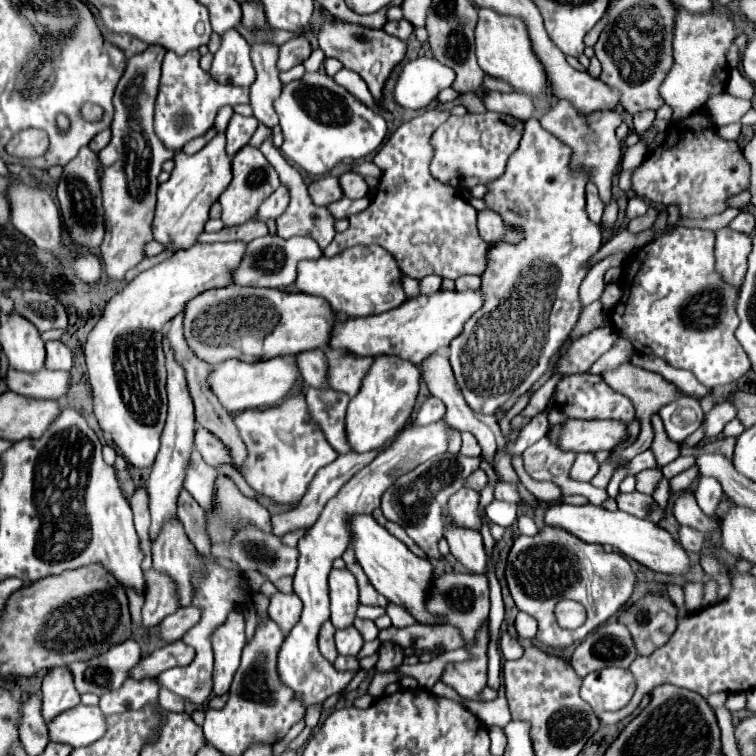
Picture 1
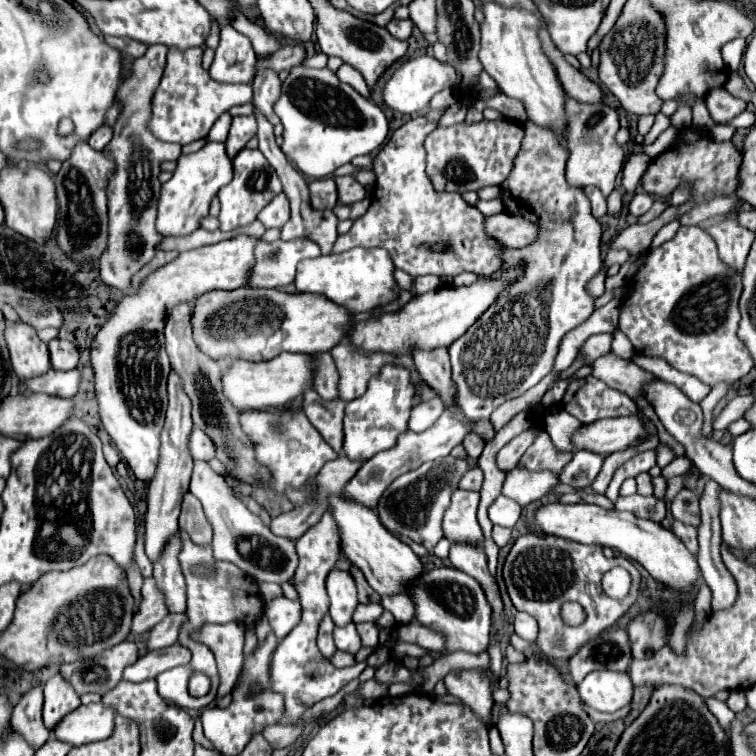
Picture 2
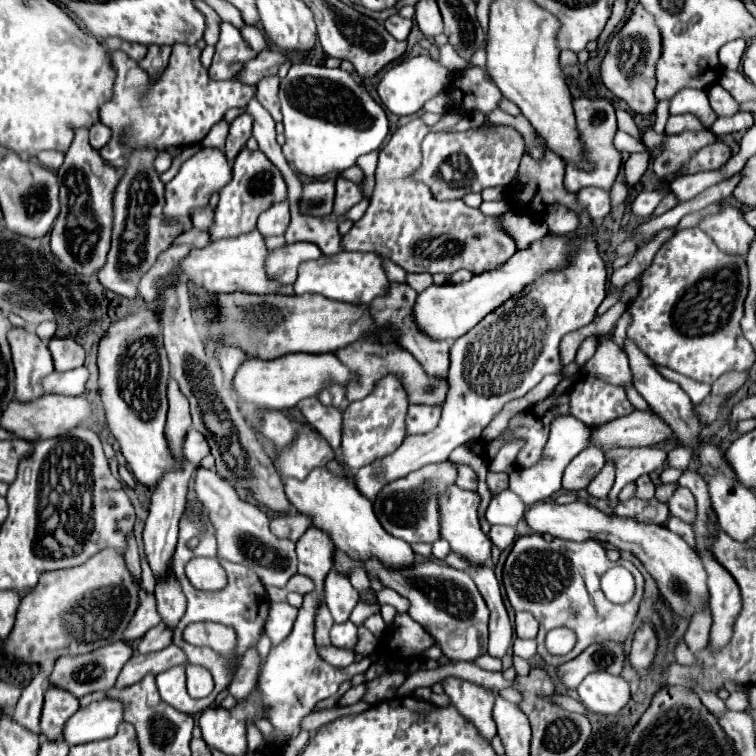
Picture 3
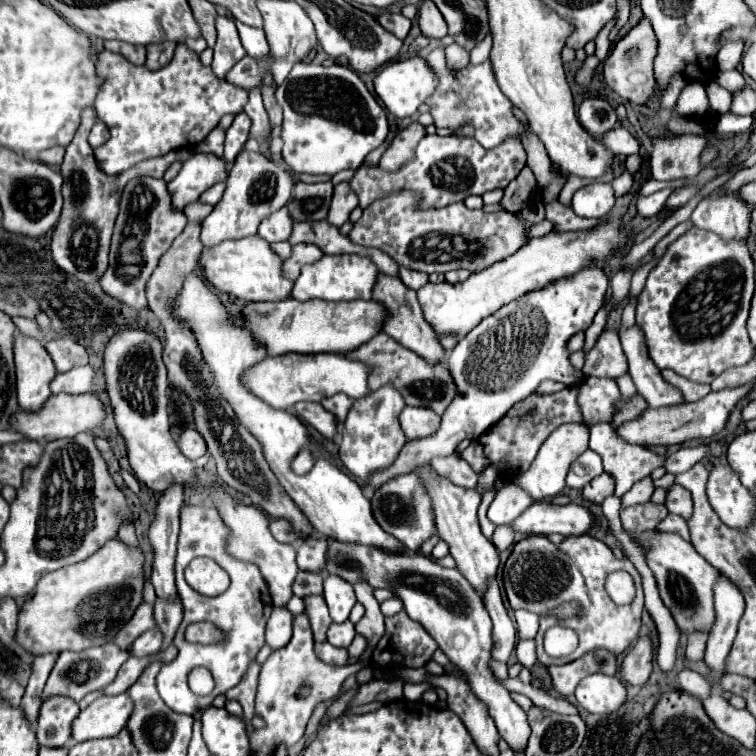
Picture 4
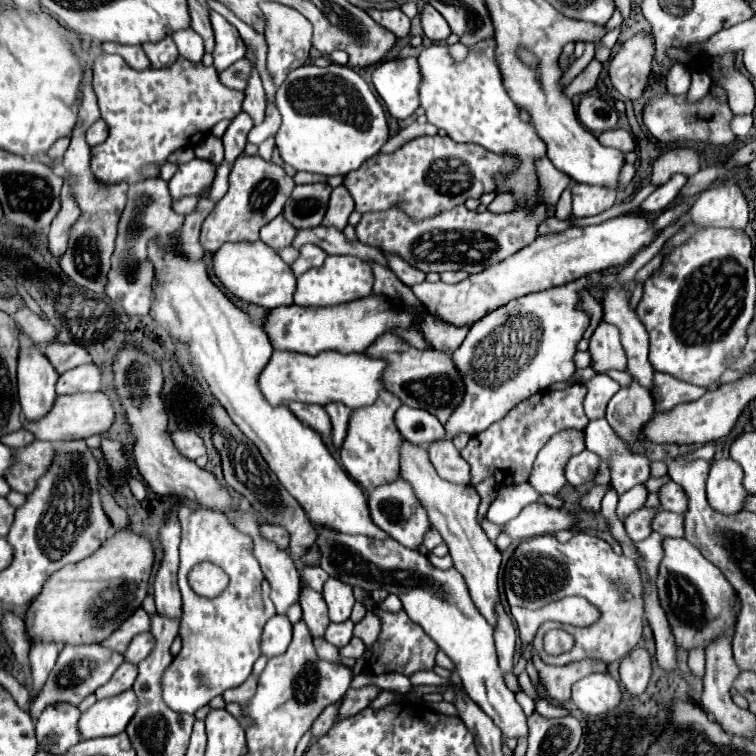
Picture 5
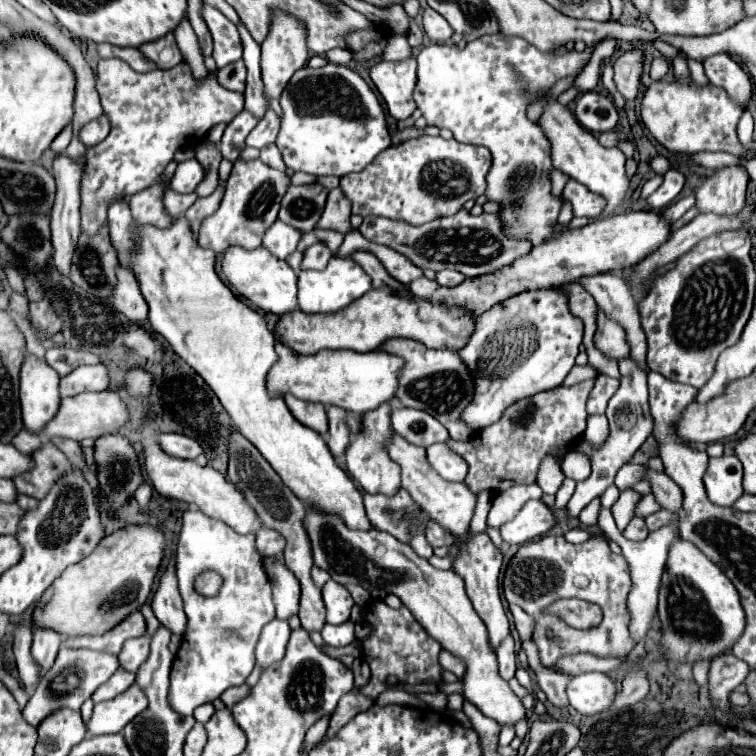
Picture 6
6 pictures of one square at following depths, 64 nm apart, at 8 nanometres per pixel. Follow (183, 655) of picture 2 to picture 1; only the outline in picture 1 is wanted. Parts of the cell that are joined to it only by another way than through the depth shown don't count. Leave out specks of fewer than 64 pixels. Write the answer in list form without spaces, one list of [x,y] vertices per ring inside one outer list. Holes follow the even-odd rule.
[[[182,640],[166,644],[146,658],[142,658],[130,672],[130,678],[134,680],[144,680],[144,678],[156,678],[160,672],[176,668],[176,666],[186,666],[194,660],[194,650],[186,646]]]

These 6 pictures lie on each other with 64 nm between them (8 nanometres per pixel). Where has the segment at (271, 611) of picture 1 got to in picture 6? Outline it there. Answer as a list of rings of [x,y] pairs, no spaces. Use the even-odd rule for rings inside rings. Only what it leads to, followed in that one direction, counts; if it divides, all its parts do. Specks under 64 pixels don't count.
[[[278,618],[268,622],[256,644],[256,666],[266,670],[272,664],[276,664],[278,660],[282,660],[288,638],[290,638],[288,622],[278,620]]]

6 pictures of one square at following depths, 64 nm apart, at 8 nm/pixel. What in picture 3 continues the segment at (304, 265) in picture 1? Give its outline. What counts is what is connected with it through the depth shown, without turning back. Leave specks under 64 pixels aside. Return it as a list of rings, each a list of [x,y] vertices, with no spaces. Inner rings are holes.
[[[340,252],[334,256],[320,256],[318,260],[310,260],[300,264],[298,280],[294,282],[294,294],[322,294],[324,298],[338,300],[338,302],[350,302],[350,304],[370,304],[376,296],[386,294],[388,290],[388,278],[382,268],[382,258],[376,252]]]

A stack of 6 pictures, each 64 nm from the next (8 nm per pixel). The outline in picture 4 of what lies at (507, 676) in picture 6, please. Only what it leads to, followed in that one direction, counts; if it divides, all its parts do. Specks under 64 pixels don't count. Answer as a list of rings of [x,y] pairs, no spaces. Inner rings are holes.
[[[492,580],[488,592],[484,594],[484,604],[486,604],[486,610],[494,624],[494,628],[492,628],[492,642],[494,642],[492,658],[506,664],[512,650],[516,648],[516,628],[502,604],[502,596],[500,596],[496,580]]]

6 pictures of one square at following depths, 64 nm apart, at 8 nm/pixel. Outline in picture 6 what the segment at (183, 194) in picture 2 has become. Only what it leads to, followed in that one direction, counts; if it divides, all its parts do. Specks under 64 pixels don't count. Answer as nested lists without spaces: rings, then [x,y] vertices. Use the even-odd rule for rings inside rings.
[[[196,158],[180,162],[174,176],[172,176],[172,190],[176,192],[194,192],[194,188],[198,186],[198,182],[204,178],[204,170],[200,166],[200,162]]]

